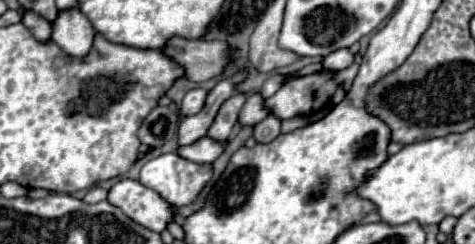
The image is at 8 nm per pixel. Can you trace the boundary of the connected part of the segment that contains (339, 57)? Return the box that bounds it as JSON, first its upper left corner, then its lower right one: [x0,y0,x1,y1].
[323,49,353,71]

